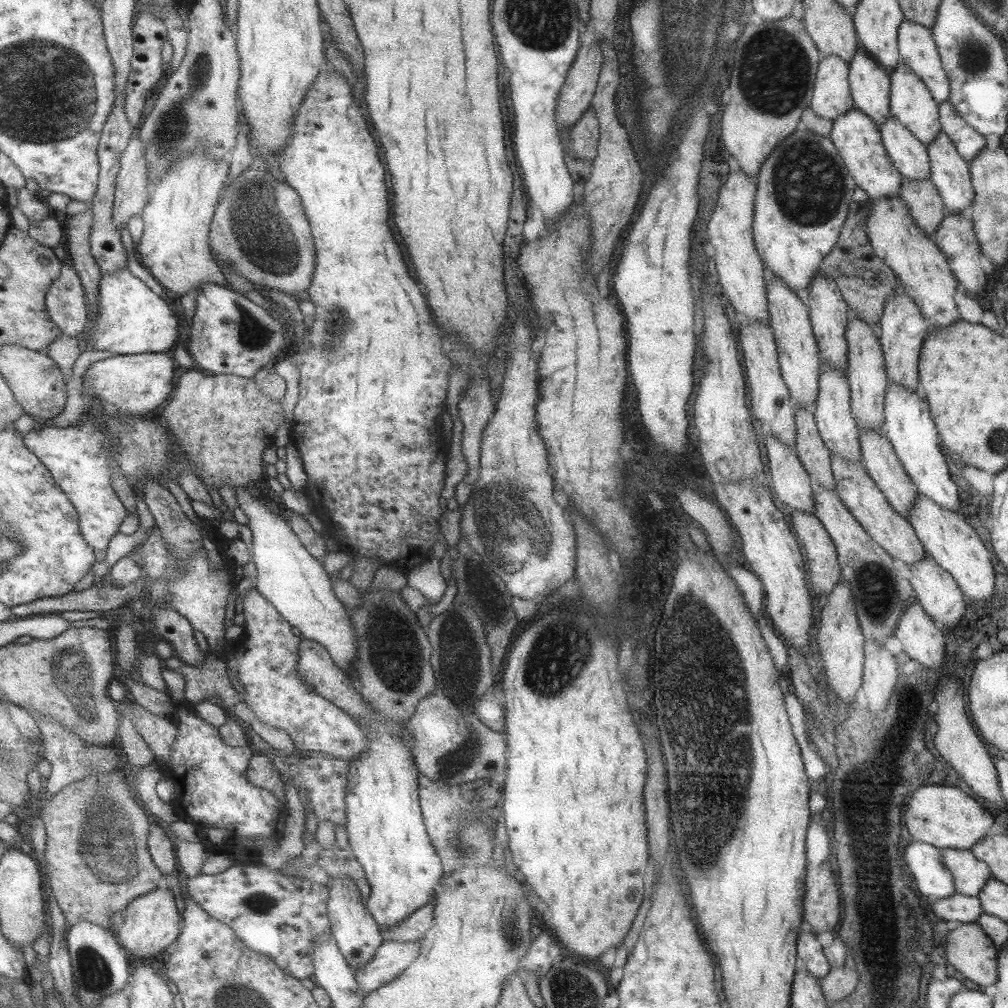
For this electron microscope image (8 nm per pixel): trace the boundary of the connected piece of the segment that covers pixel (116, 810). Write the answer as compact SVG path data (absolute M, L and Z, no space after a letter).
M115 771L106 775L88 775L86 779L68 785L42 811L48 827L48 858L44 862L43 870L48 873L54 895L60 899L70 926L88 920L117 932L119 926L114 924L112 914L124 914L134 900L154 892L165 875L151 851L155 817L140 800L129 776L122 776L122 772Z

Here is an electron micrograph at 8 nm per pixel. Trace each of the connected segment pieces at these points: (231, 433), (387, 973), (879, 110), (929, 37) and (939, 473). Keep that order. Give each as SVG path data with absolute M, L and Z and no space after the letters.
M195 365L180 376L175 395L164 409L164 415L177 436L181 446L179 451L190 457L190 462L210 489L215 487L219 490L227 486L252 488L253 483L262 479L266 472L266 448L276 444L276 432L286 422L283 401L264 394L264 388L256 382L256 378L233 374L216 375Z
M419 941L386 942L367 967L355 970L357 980L369 994L391 984L415 965L421 956Z
M859 44L849 63L849 87L854 107L877 125L891 116L891 80L889 71L880 66Z
M904 19L899 26L897 38L901 62L916 72L936 102L948 100L950 81L942 66L931 29Z
M889 382L884 398L883 433L892 446L918 493L928 497L932 502L940 504L946 510L960 512L960 496L958 486L950 476L946 463L945 449L942 447L939 432L936 428L929 404L924 398L900 384Z

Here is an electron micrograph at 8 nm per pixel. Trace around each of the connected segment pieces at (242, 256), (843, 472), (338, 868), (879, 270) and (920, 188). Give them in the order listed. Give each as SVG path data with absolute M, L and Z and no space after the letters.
M250 167L238 175L217 208L212 225L212 248L215 257L234 266L234 272L252 282L280 289L292 295L308 291L314 282L319 263L319 248L303 196L289 182L282 182L266 167Z
M831 454L831 468L834 479L836 479L835 492L844 506L856 517L856 521L888 554L904 564L914 564L916 560L922 560L927 556L923 544L910 525L908 518L900 516L892 506L890 506L884 494L876 487L874 480L870 479L860 463L850 463L840 456Z
M340 847L326 848L320 852L318 863L324 869L328 869L332 878L344 877L344 875L352 877L360 885L364 897L369 899L372 896L372 883L368 879L366 867L360 862L354 850L344 850Z
M867 197L856 198L850 203L848 216L840 231L839 239L834 248L828 252L828 256L822 260L819 270L824 276L836 280L837 287L850 311L877 332L886 300L899 292L901 286L897 274L874 254L874 249L868 240L866 220L868 220L870 206L872 201Z
M903 177L901 194L910 208L914 224L928 237L938 230L947 214L945 204L934 183L926 180L910 180Z

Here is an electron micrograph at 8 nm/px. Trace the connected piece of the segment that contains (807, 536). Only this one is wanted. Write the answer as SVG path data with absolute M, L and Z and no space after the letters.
M791 511L792 532L804 548L810 586L816 596L830 594L841 578L841 566L832 538L815 514Z

